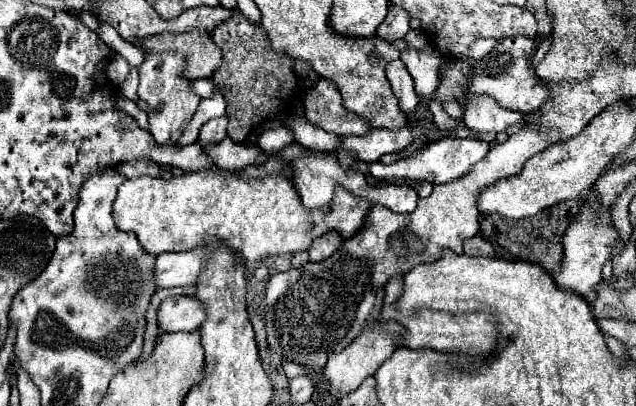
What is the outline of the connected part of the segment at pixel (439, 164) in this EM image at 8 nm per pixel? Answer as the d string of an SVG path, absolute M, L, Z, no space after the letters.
M443 137L437 143L429 143L417 153L413 153L409 159L397 161L397 163L371 163L369 171L377 179L417 179L417 181L431 181L431 183L447 183L463 177L475 163L479 163L487 151L491 149L489 143L479 139L457 139L457 137Z

